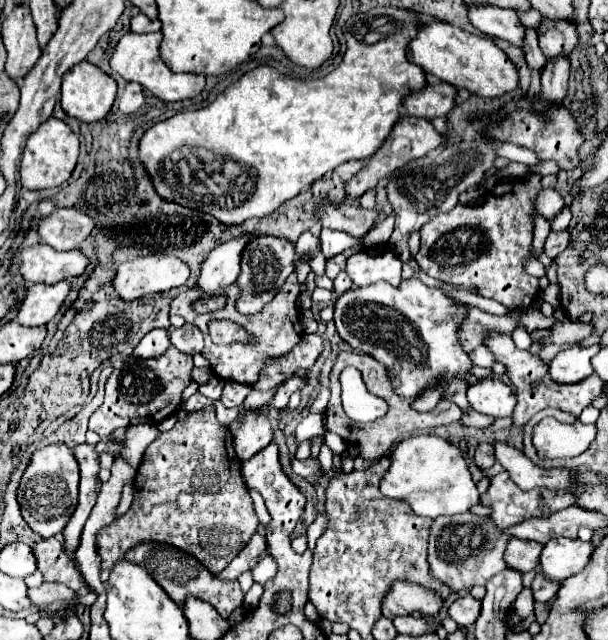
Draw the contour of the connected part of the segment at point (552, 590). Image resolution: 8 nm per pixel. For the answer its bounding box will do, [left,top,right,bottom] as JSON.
[532,574,560,602]

